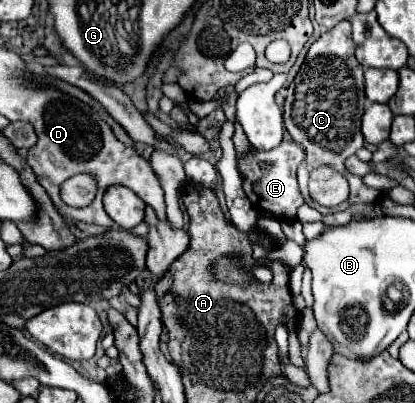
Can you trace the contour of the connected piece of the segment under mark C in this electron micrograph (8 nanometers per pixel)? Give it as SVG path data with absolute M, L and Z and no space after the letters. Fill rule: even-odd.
M349 21L339 23L339 27L333 27L331 31L323 33L307 51L305 63L297 71L293 83L289 85L289 103L285 103L283 119L289 135L297 145L305 149L305 161L297 169L297 179L301 193L305 197L305 203L315 207L321 213L333 213L333 209L317 205L307 191L309 173L317 167L329 165L343 173L349 181L351 195L347 199L347 205L353 203L377 203L381 201L381 191L371 189L363 183L363 179L347 173L343 161L353 155L359 147L363 147L363 135L361 135L361 115L365 111L365 91L363 91L363 67L355 61L355 43L351 39L351 25Z

